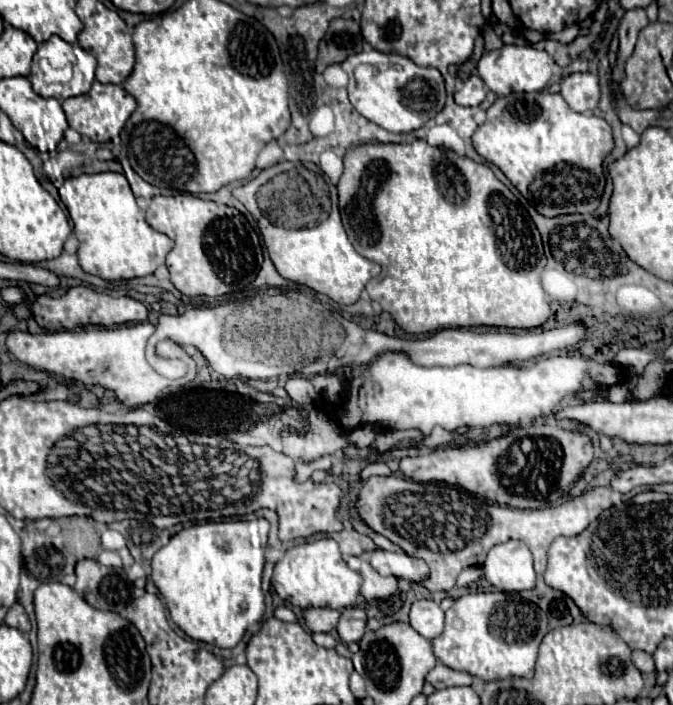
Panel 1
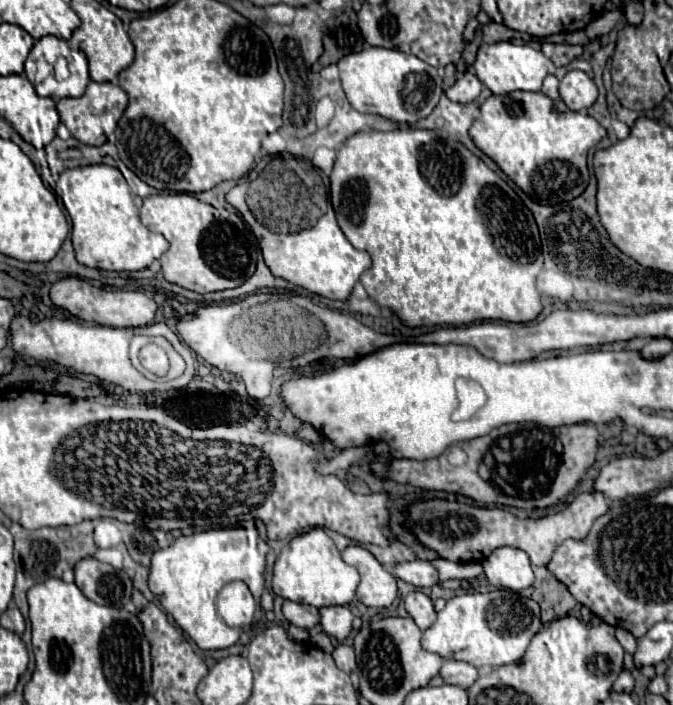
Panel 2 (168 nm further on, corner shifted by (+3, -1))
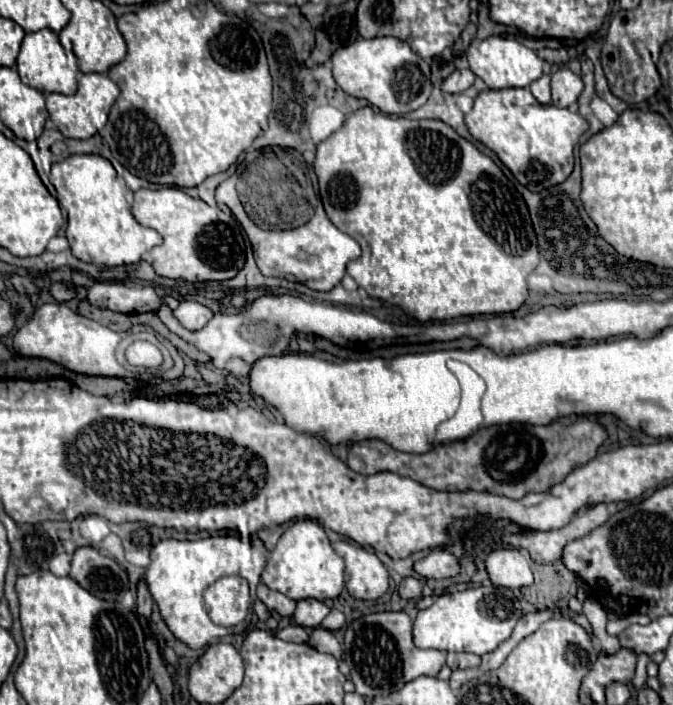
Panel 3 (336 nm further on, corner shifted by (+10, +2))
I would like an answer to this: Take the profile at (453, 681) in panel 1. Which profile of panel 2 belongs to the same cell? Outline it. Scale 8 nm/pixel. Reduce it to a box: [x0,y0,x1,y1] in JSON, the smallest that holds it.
[440,660,478,688]

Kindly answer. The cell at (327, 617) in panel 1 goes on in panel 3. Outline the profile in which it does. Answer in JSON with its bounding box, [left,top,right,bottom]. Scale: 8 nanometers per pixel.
[257,583,297,617]

